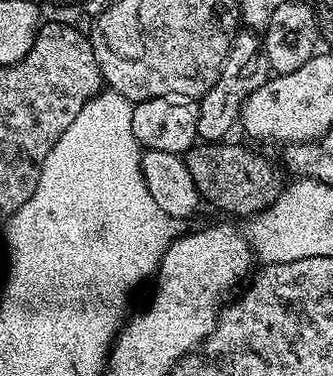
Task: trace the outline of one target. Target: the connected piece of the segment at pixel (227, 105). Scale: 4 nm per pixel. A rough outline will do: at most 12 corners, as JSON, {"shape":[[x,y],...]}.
{"shape":[[240,31],[198,101],[197,138],[220,143],[270,76],[261,34]]}

